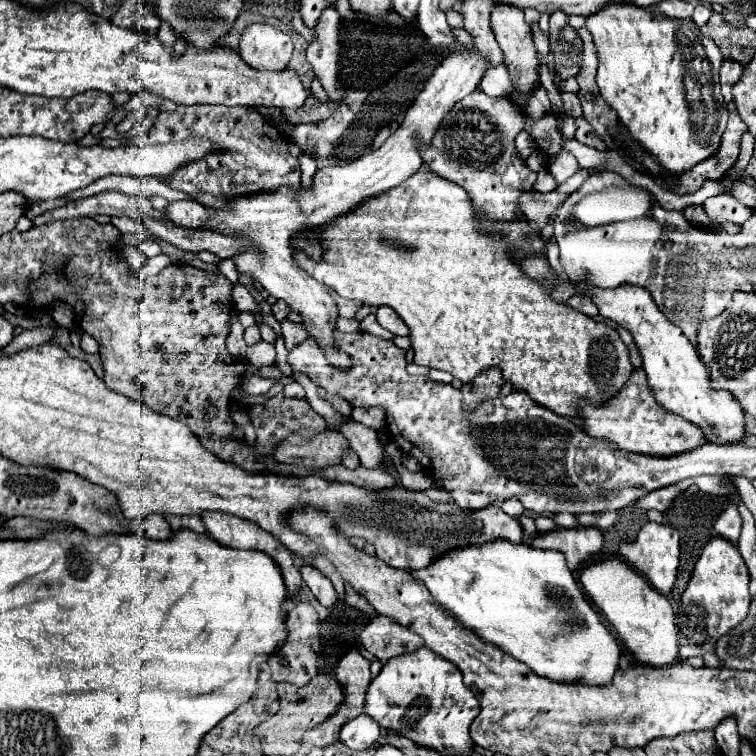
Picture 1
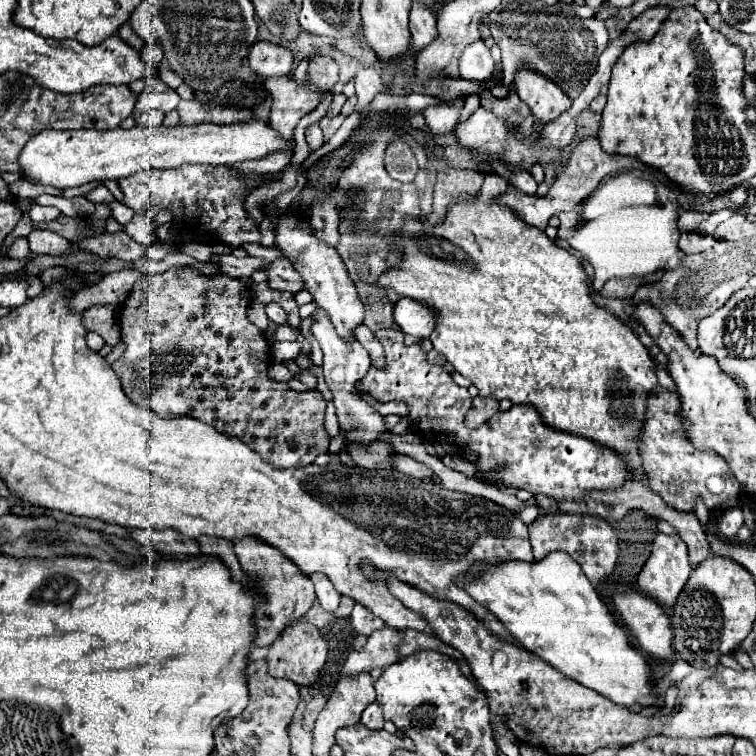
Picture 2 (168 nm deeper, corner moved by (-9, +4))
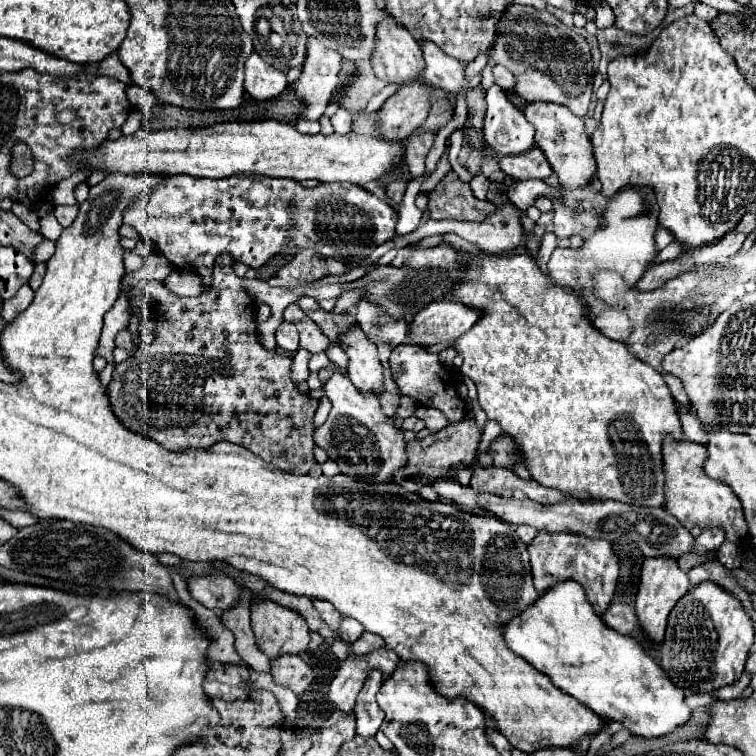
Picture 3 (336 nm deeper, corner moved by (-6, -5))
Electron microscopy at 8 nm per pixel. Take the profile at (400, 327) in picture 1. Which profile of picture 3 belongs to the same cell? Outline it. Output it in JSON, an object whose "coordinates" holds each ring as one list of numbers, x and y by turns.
{"coordinates":[[457,301,431,303,413,319,407,343,427,347,441,341,455,341,471,329,479,317,479,309,471,309,469,305]]}

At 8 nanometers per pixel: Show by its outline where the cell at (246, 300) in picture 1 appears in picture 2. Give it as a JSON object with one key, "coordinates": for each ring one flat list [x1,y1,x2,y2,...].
{"coordinates":[[270,302,270,304,266,304,264,308,266,308,268,318,270,318,274,324,286,324,286,312,282,310,282,306,280,306,280,304]]}

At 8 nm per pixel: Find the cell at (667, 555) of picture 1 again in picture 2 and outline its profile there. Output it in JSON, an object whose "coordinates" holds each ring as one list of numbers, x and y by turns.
{"coordinates":[[658,532,656,538,654,538,652,554,646,560,646,564,642,566,640,574,638,574,640,592,650,596,650,598,654,598,654,600,658,600,666,608,670,608,676,602,676,598,680,596,688,576,690,576,690,562,688,562,686,542,682,542,678,536,666,536,666,534]]}

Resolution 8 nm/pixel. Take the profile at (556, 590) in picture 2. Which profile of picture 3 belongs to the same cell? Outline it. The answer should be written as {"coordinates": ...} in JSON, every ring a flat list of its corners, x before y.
{"coordinates":[[561,581,547,593,539,595,535,605,531,605,527,611,503,627,503,637,509,643,511,651,547,675,555,687,587,705,599,717,607,721,619,721,631,735,645,739,663,737,673,733,679,725,687,725,693,715,685,705,685,693,671,683,671,679,643,651,643,647,633,637,609,629,601,617,593,613,593,607,587,603,583,587,577,581]]}

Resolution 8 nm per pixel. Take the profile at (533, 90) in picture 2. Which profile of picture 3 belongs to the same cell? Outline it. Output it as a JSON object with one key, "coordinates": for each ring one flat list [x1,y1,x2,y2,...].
{"coordinates":[[531,103,525,109,527,121,531,121,537,129,535,143,545,153,547,161,551,163,551,169,555,171,559,183,565,189,577,189,593,181,597,167,595,167,595,155,589,135,585,133,583,119,571,113,571,109,557,105,557,103]]}

